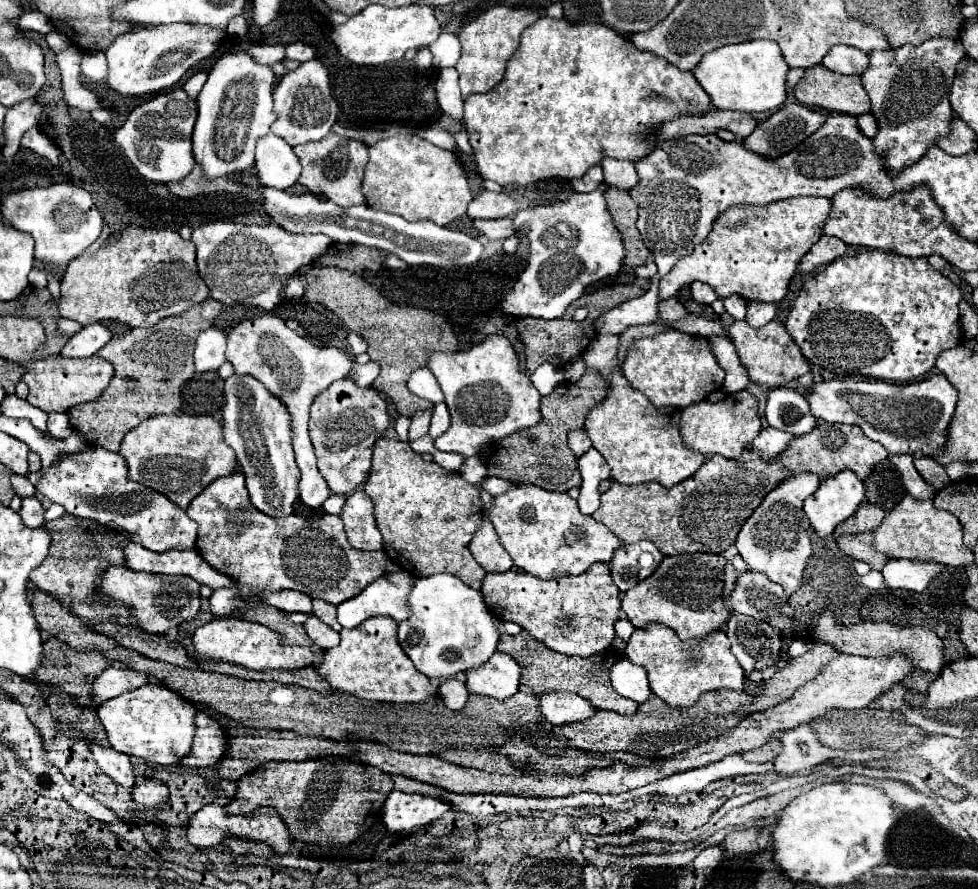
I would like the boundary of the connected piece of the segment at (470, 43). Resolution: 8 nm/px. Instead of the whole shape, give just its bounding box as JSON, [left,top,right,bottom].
[455,5,539,99]

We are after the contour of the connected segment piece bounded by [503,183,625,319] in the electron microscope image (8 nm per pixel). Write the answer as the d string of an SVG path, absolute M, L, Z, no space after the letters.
M601 183L593 193L573 193L567 201L537 205L519 213L519 217L527 217L531 255L527 269L503 301L505 313L515 317L555 319L585 293L587 285L619 273L625 247L607 209L605 191L607 183Z

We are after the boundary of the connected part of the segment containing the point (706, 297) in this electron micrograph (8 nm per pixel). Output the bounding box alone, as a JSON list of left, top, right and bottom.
[691,281,719,305]

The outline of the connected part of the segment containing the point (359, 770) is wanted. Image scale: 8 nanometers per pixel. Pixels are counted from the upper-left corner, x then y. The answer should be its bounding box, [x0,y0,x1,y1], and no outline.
[227,757,393,845]

